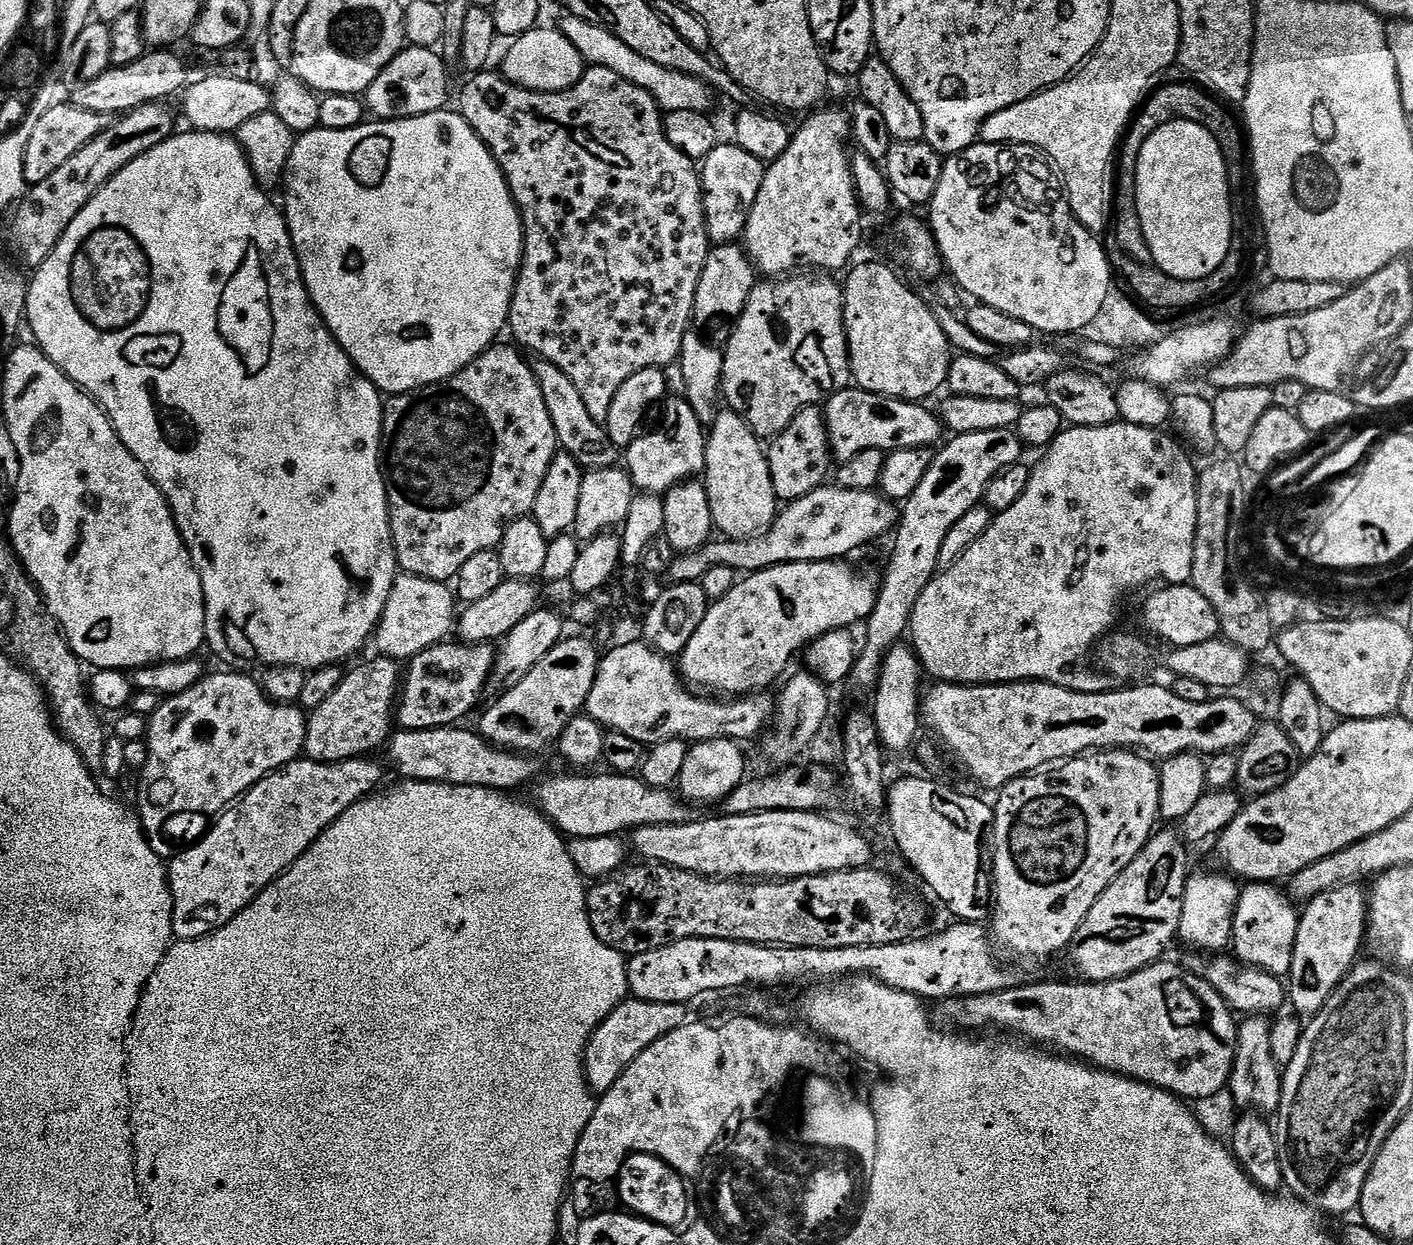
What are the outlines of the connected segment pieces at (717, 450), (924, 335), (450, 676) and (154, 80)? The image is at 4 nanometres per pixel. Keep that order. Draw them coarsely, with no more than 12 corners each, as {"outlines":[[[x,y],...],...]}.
{"outlines":[[[738,413],[707,429],[717,533],[760,535],[778,501],[761,437]],[[897,269],[847,273],[855,387],[927,401],[954,349]],[[438,643],[407,661],[401,729],[456,726],[481,707],[497,649]],[[152,50],[71,89],[82,110],[123,114],[190,83],[172,50]]]}

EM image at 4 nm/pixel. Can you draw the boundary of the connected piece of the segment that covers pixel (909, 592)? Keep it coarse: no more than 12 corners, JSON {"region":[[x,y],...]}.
{"region":[[1011,428],[953,435],[903,501],[851,679],[905,639],[942,542],[1021,463]]}

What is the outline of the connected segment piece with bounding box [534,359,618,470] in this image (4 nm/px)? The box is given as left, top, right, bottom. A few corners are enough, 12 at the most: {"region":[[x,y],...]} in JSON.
{"region":[[537,359],[556,443],[581,468],[610,468],[617,449],[582,394]]}

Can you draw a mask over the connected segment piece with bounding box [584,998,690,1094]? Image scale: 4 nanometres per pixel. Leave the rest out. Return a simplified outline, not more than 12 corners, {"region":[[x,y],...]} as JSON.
{"region":[[629,998],[584,1051],[593,1093],[609,1092],[658,1038],[689,1023],[688,1004]]}

